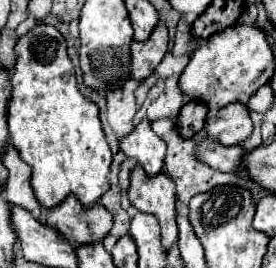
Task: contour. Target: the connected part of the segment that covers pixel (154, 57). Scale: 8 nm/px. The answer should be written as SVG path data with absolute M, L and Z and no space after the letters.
M160 20L156 24L156 30L148 36L148 40L132 42L132 64L130 64L130 76L134 80L148 78L154 68L160 64L164 54L168 52L168 30L166 22Z

